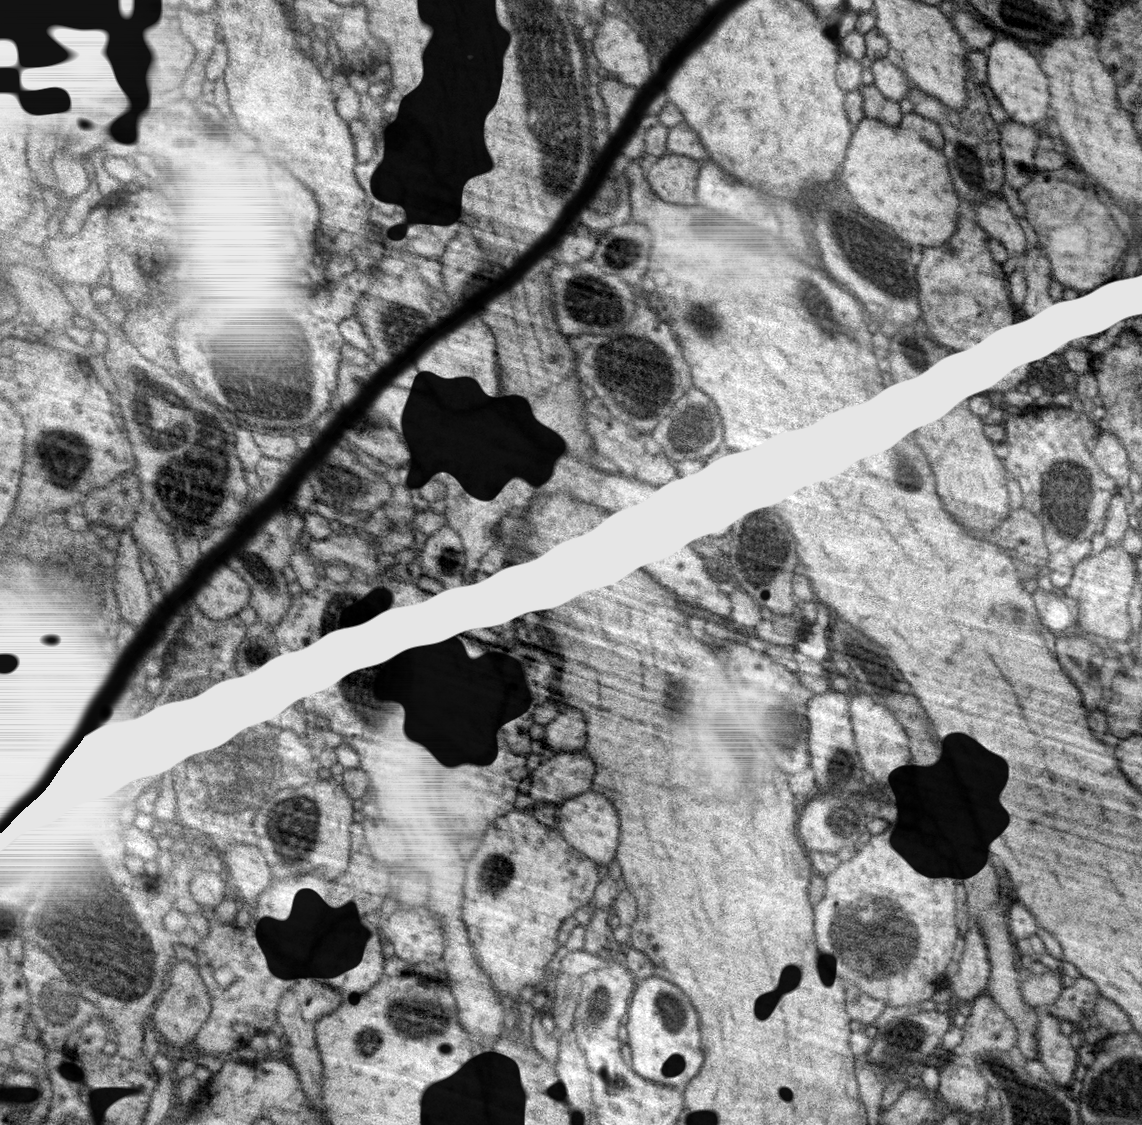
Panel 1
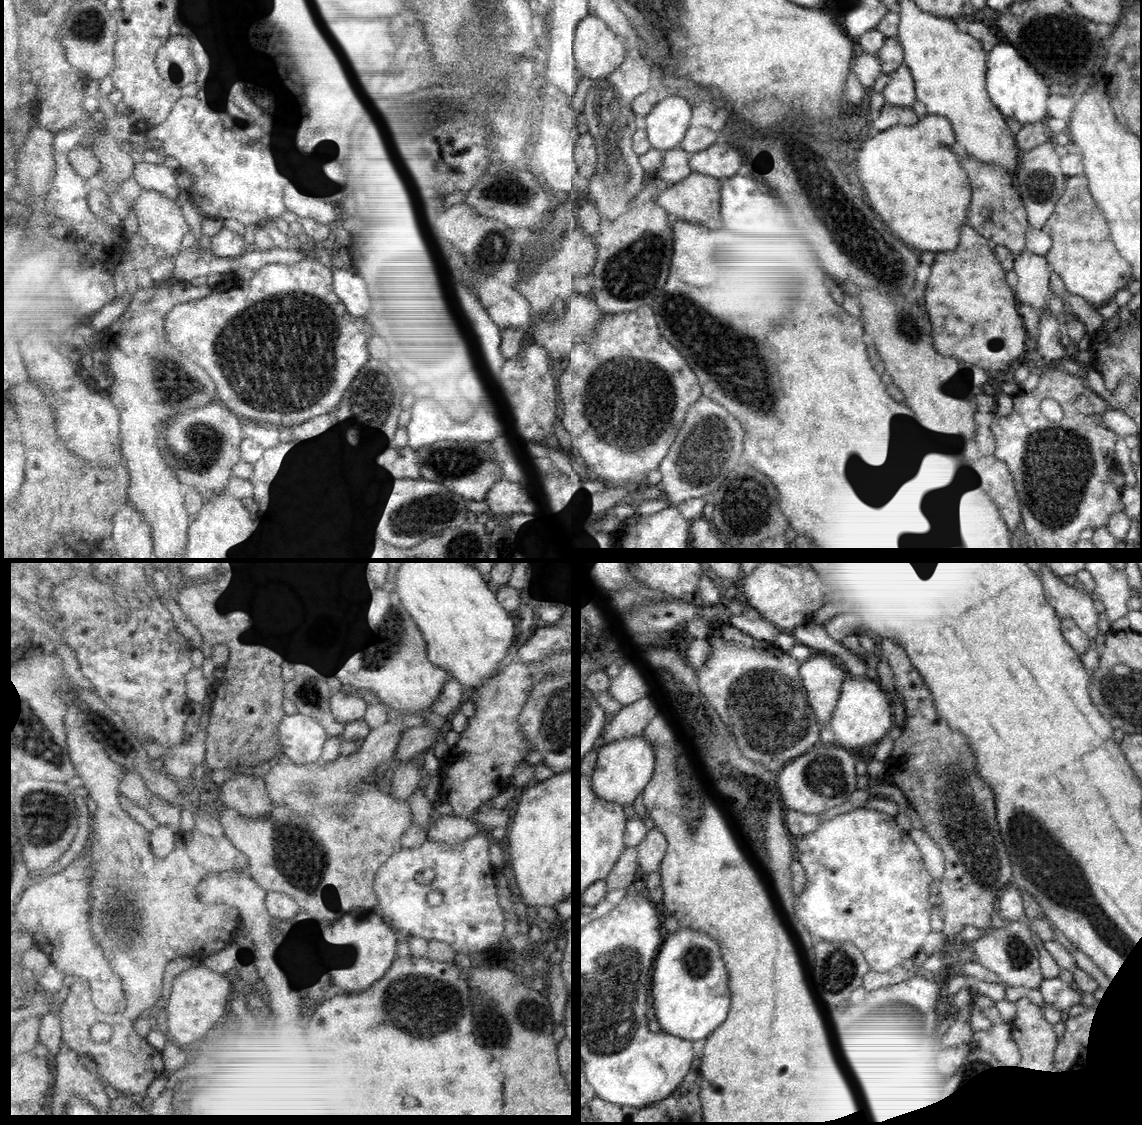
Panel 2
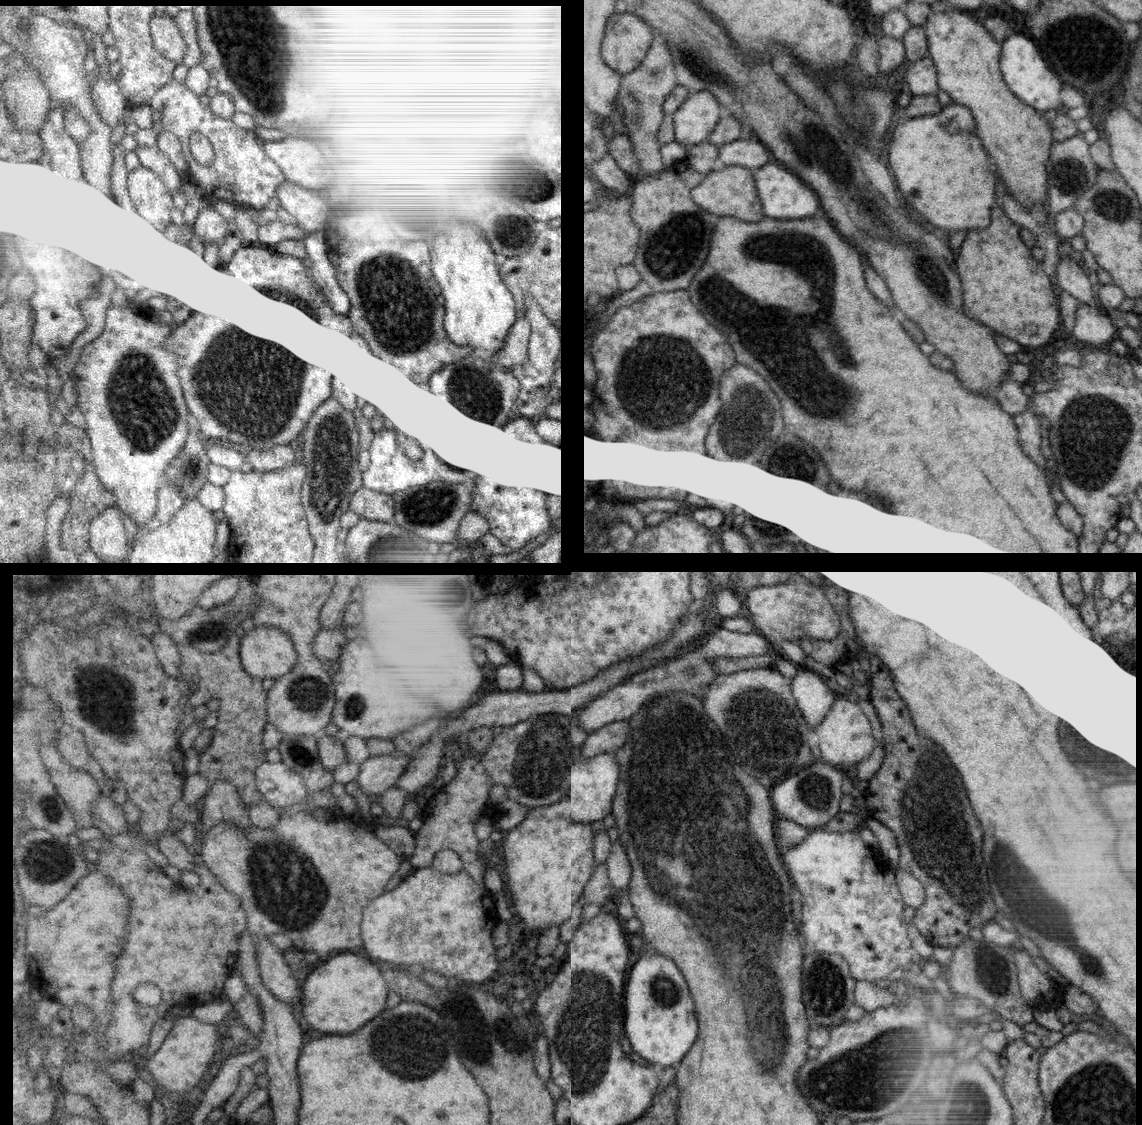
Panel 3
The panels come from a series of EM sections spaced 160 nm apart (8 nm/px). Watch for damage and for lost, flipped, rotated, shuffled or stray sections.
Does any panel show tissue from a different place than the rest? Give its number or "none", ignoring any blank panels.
none

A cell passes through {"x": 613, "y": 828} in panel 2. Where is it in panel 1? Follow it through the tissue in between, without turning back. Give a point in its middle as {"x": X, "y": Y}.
{"x": 525, "y": 881}

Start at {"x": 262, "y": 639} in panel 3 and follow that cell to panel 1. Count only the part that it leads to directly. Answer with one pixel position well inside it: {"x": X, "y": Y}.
{"x": 218, "y": 590}

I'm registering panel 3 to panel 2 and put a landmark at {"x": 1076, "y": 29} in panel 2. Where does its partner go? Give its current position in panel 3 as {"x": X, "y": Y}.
{"x": 1097, "y": 22}

